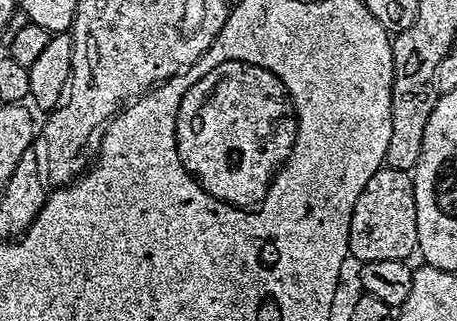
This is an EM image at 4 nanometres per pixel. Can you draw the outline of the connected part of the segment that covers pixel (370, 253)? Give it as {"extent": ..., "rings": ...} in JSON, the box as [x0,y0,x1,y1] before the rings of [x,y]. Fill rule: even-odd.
{"extent":[349,167,418,263],"rings":[[[383,167],[368,179],[350,224],[349,256],[358,263],[367,261],[406,261],[415,256],[418,247],[416,235],[416,195],[414,178],[407,170]]]}

